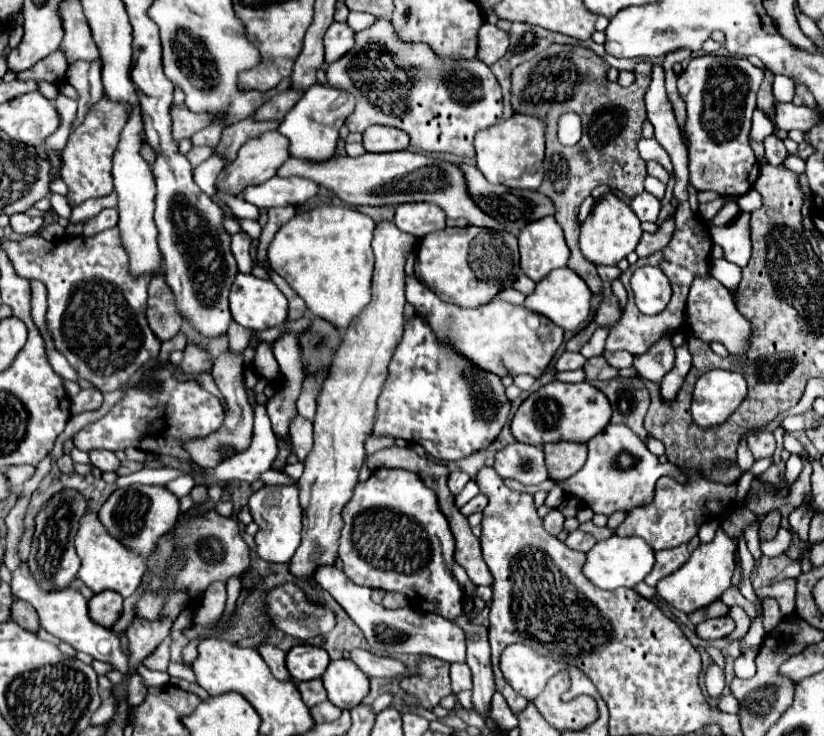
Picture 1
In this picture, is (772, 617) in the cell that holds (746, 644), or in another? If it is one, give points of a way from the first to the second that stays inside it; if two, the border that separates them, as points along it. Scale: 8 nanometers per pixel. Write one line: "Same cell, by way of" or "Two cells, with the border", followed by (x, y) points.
Two cells, with the border (763, 612), (764, 620), (762, 620), (762, 624), (764, 624), (764, 630), (766, 631), (766, 634)

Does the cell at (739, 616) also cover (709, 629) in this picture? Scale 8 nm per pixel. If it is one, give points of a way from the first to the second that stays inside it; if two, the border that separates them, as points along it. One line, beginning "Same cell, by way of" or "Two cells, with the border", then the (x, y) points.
Two cells, with the border (728, 615), (731, 616), (732, 620), (734, 620), (735, 622), (735, 630), (733, 631), (733, 633), (729, 635), (728, 639)

